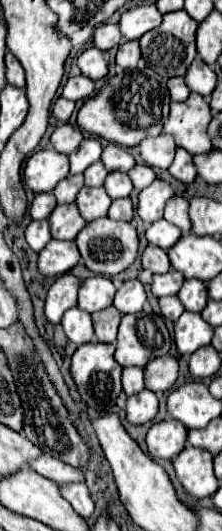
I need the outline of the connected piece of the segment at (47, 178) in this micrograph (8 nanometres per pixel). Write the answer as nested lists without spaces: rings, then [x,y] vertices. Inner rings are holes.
[[[56,149],[36,151],[24,165],[24,181],[34,193],[52,191],[66,175],[68,155],[58,153]]]

